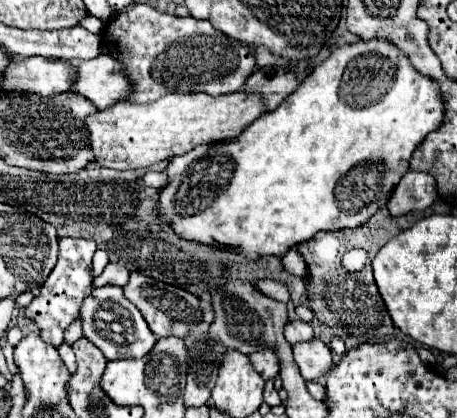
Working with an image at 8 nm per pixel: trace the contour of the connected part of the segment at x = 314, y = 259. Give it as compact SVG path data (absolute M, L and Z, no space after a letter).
M380 208L362 226L356 226L352 230L320 232L312 240L296 246L296 250L302 254L302 258L308 266L308 278L310 278L308 302L320 322L324 322L326 326L340 326L342 330L346 330L346 334L358 336L358 338L368 338L368 340L386 340L392 336L394 324L390 320L388 310L384 308L378 288L376 288L372 268L366 266L362 272L350 274L342 266L342 256L354 248L362 248L368 252L368 256L374 256L400 230L402 230L400 220L392 218L388 210Z

